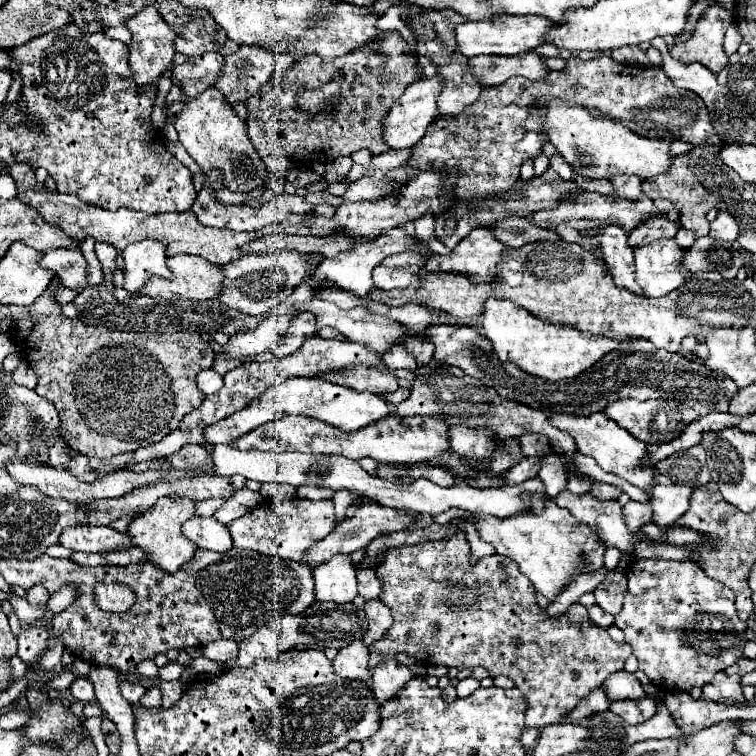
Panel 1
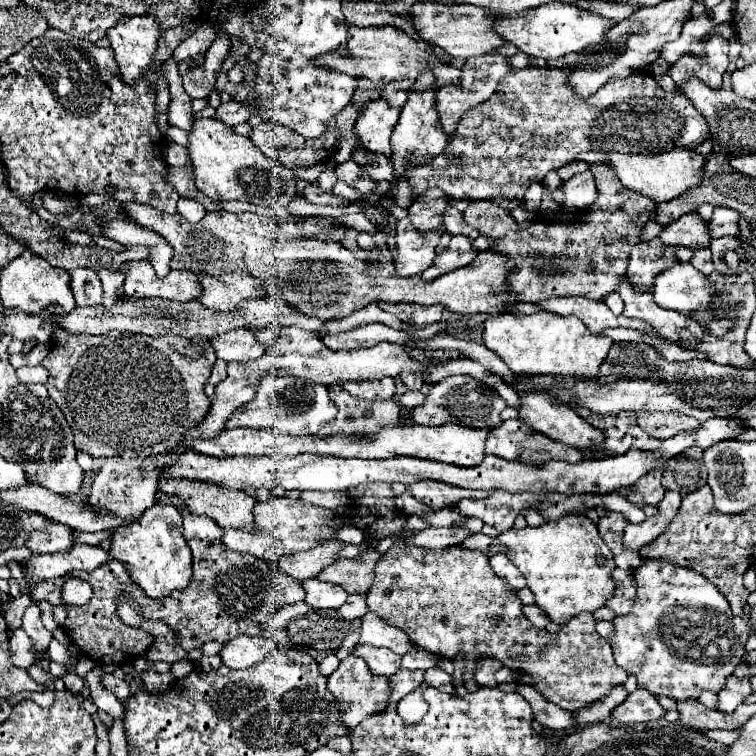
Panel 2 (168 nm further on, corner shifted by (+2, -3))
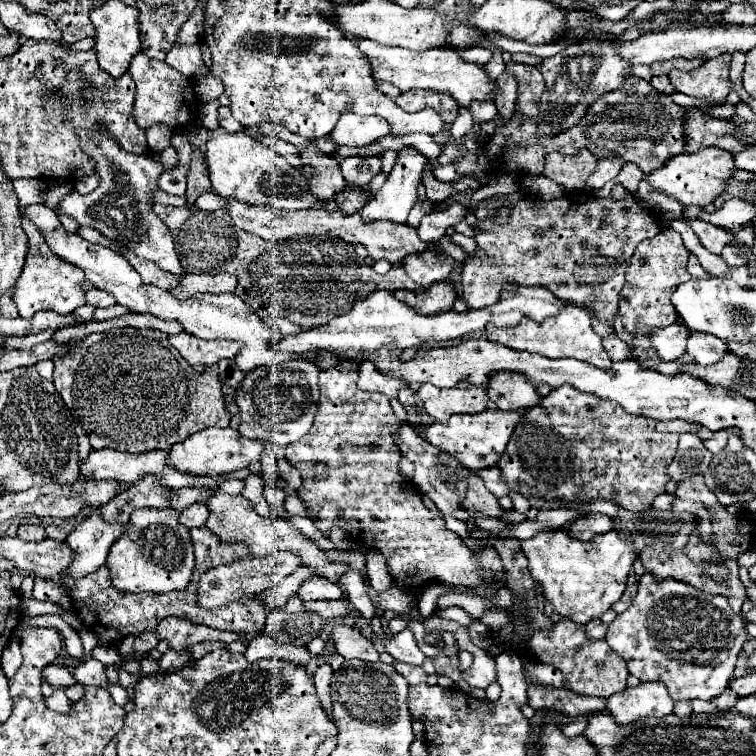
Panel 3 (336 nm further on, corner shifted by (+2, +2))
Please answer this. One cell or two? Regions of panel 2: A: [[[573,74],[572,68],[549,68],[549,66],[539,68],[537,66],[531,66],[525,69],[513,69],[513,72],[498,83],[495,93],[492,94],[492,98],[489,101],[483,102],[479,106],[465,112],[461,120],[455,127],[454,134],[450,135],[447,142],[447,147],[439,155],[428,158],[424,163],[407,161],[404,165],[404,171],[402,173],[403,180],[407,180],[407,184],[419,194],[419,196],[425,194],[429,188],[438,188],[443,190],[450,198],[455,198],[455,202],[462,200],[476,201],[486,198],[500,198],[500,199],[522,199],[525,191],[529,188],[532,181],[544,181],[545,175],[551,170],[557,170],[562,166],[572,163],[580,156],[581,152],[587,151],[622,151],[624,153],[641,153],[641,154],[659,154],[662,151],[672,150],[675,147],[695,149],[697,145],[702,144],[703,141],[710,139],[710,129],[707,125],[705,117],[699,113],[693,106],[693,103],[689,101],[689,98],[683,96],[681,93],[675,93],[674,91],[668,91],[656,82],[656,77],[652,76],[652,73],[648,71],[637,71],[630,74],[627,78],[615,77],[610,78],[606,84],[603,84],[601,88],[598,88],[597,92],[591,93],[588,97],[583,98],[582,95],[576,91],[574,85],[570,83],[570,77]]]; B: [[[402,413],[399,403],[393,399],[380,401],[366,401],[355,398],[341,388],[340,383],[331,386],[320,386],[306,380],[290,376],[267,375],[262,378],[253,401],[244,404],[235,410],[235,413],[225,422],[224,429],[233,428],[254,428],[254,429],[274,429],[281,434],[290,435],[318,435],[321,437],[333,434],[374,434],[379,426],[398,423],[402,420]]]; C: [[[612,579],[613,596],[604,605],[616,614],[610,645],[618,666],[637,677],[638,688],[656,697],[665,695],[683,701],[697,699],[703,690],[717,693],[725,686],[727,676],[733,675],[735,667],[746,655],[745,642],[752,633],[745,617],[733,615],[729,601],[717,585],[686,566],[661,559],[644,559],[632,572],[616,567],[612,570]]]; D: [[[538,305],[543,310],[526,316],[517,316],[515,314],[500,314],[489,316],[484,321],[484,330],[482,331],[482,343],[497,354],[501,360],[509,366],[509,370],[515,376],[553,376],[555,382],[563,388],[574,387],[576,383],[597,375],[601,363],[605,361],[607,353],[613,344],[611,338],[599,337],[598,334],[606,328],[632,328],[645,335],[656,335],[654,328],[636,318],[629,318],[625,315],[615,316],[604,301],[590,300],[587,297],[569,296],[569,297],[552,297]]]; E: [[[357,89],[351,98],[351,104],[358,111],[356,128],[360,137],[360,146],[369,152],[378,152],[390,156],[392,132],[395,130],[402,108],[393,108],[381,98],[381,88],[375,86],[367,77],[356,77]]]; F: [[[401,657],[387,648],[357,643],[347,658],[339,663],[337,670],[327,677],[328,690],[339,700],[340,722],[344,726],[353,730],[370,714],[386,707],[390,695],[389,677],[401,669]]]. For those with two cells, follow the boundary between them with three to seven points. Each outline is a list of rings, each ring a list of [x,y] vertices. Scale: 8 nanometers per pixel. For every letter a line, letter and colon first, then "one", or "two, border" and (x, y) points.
A: one
B: two, border (328, 387), (329, 397), (337, 409), (336, 416), (331, 423), (323, 425), (318, 434)
C: two, border (632, 572), (633, 586), (635, 588), (634, 601), (626, 614), (615, 615)
D: two, border (543, 311), (550, 311), (560, 315), (576, 315), (593, 334), (597, 335)
E: two, border (381, 98), (371, 101), (363, 111), (358, 113)
F: two, border (351, 653), (358, 655), (375, 676), (385, 676), (388, 679)

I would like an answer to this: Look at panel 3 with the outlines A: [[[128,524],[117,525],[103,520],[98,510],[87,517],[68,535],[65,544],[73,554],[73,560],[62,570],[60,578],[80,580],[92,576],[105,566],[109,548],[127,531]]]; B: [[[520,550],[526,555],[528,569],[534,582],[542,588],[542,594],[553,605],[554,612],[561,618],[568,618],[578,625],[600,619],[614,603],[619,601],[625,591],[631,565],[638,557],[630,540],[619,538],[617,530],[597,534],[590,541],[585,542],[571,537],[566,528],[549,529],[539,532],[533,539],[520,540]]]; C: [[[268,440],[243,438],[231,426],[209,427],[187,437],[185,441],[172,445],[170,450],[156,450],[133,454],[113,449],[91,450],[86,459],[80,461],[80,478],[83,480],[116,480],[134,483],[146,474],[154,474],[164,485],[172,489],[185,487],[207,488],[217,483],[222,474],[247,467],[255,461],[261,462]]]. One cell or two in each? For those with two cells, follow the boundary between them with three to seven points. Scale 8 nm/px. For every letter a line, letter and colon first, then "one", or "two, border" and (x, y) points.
A: one
B: one
C: two, border (169, 450), (165, 456), (165, 461), (177, 471), (186, 475), (213, 476), (217, 478)

